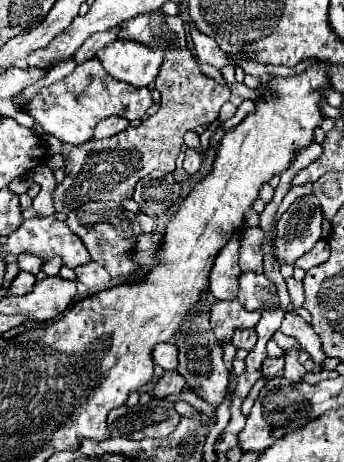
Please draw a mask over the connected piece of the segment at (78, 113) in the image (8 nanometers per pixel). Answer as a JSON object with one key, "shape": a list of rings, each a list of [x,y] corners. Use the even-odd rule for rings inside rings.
{"shape":[[[93,57],[83,65],[79,65],[71,75],[37,91],[29,99],[27,107],[25,101],[19,101],[19,105],[23,111],[27,109],[27,113],[35,119],[35,123],[39,123],[49,135],[57,137],[67,145],[81,145],[93,139],[95,125],[101,119],[109,115],[119,115],[125,119],[141,119],[145,111],[153,105],[153,99],[147,87],[137,89],[131,85],[123,85],[121,81],[115,81],[109,73],[105,73],[101,61]]]}

